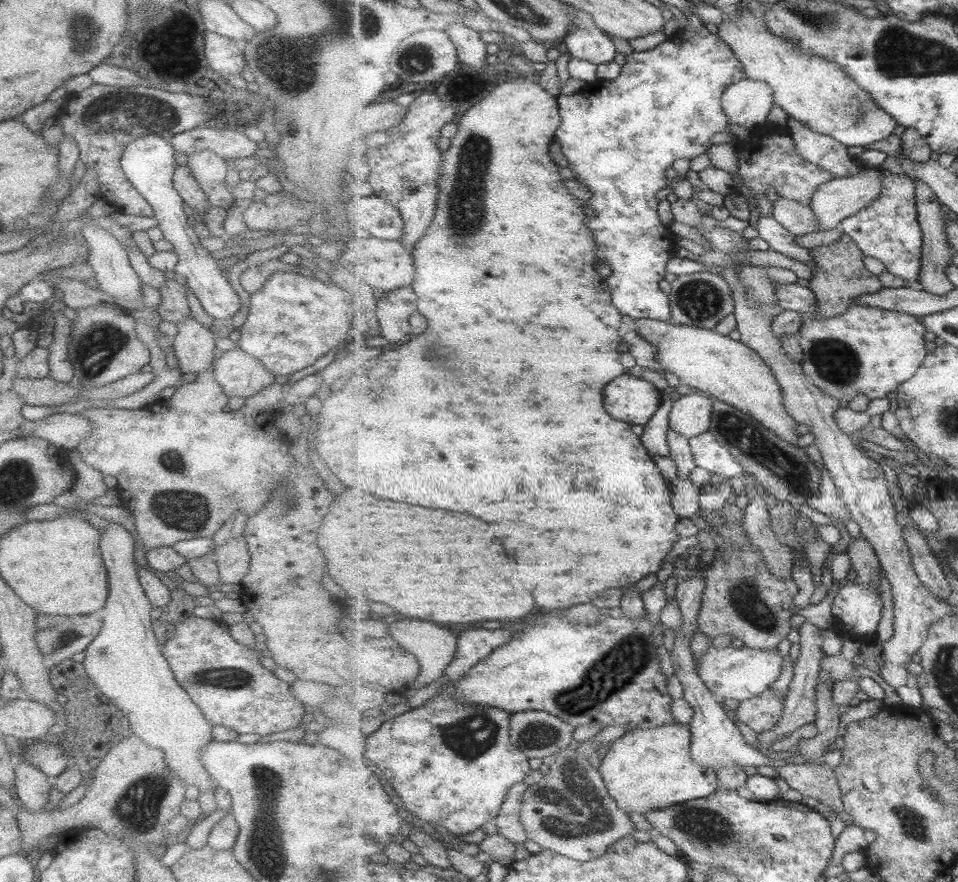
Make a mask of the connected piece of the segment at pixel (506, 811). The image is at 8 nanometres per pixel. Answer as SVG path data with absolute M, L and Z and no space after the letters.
M524 782L513 786L502 806L502 812L495 819L496 823L500 825L500 834L515 843L530 840L526 824L522 822L522 807L524 807L524 797L526 797L528 788L530 785Z

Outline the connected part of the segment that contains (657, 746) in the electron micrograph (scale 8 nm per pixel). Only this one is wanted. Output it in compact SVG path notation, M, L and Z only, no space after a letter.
M690 724L636 729L614 741L599 770L610 789L610 795L624 811L632 816L646 816L654 809L708 798L721 790L718 771L694 759L692 744Z

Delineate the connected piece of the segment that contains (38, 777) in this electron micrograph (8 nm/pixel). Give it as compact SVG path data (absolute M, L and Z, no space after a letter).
M26 761L15 763L15 779L16 800L20 805L30 812L46 810L53 779Z

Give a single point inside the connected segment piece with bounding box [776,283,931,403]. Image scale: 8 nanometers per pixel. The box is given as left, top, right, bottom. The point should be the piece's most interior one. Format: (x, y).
(868, 350)

